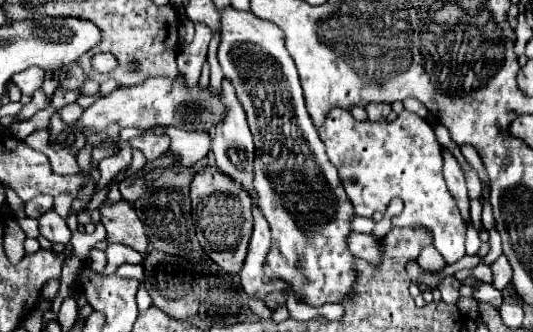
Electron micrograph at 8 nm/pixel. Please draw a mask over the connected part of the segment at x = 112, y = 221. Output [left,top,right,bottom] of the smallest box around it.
[101,202,149,254]

